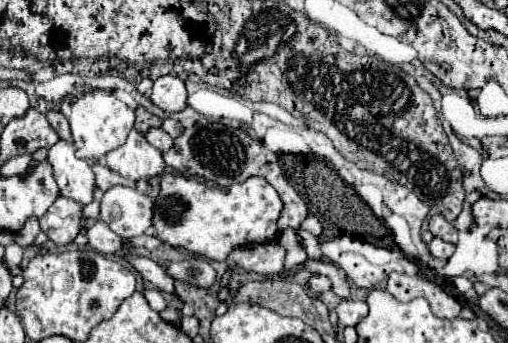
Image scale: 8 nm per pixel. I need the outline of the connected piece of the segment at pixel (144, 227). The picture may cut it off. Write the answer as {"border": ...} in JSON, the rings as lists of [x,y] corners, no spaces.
{"border":[[[122,185],[108,189],[100,203],[100,219],[122,239],[144,235],[152,227],[152,211],[150,197]]]}

